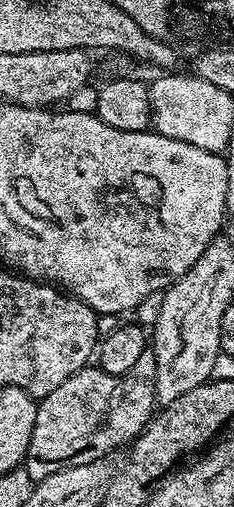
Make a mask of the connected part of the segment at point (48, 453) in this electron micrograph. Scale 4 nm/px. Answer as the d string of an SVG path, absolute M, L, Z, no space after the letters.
M146 349L143 357L135 361L133 372L127 375L112 375L97 365L85 366L38 402L35 433L31 433L31 445L27 445L23 470L36 481L75 465L102 462L116 447L132 444L149 426L156 403L152 350Z

